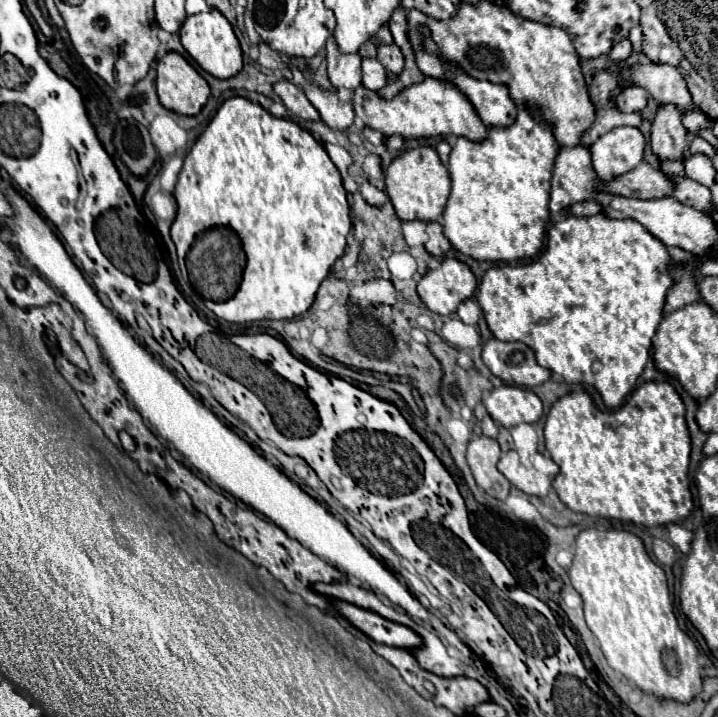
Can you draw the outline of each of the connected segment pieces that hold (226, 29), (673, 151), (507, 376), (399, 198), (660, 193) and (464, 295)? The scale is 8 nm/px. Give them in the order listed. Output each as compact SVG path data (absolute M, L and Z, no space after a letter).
M206 11L186 17L180 29L180 43L204 71L208 71L218 79L230 79L242 69L240 43L232 31L232 25L220 11Z
M660 105L652 123L650 145L658 159L684 159L684 147L688 145L688 131L682 125L680 113L674 105Z
M492 337L482 349L482 361L492 371L492 375L508 385L536 387L550 377L550 371L536 363L534 351L520 341L506 343Z
M416 147L396 157L386 169L386 193L400 221L438 221L444 213L444 203L450 195L450 175L448 169L442 165L436 149Z
M642 161L636 169L608 181L606 187L616 195L636 199L662 199L674 193L672 179L664 171L652 169L646 161Z
M444 259L438 269L420 279L418 295L432 313L450 315L462 301L474 297L476 285L478 281L466 263Z

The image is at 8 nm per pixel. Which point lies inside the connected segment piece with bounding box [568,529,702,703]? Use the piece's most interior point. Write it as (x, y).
(627, 606)

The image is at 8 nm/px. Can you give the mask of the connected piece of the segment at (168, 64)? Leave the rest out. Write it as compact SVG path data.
M166 53L158 59L158 99L180 115L198 115L210 97L204 77L178 53Z

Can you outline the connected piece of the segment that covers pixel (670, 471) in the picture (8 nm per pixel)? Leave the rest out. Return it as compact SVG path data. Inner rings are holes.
M648 381L640 387L636 387L632 391L632 395L628 397L628 401L618 407L618 409L610 409L610 411L600 411L592 397L584 391L580 393L570 393L564 395L562 399L558 399L548 417L546 417L546 425L544 425L544 439L546 439L546 449L552 457L552 461L560 467L560 473L556 475L556 479L552 481L554 491L558 493L560 501L576 511L576 513L586 513L586 515L594 515L594 517L604 517L604 519L618 520L622 522L636 523L636 525L644 527L658 527L658 525L670 525L670 523L680 523L684 521L690 511L692 511L692 493L688 487L688 463L690 463L690 435L688 435L688 427L686 427L686 419L684 419L684 403L680 399L680 395L674 391L674 387L670 383L656 383L656 381Z

